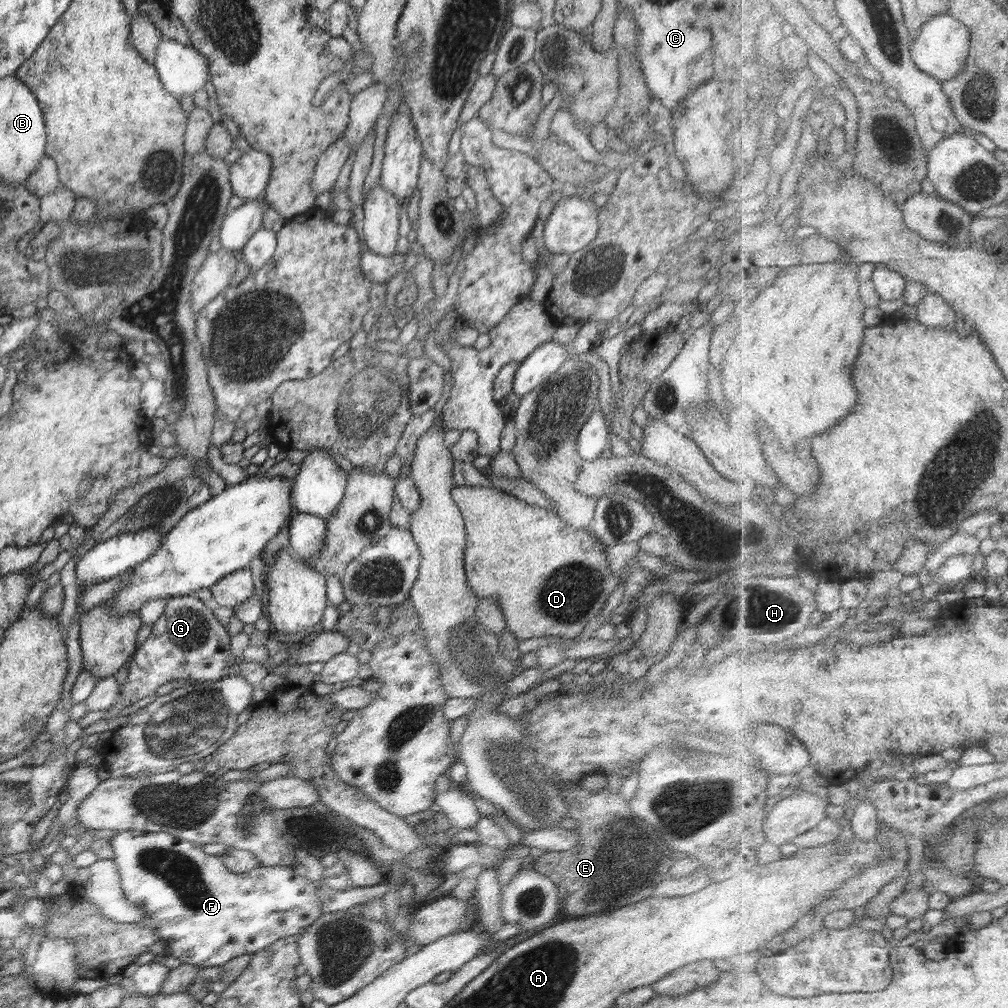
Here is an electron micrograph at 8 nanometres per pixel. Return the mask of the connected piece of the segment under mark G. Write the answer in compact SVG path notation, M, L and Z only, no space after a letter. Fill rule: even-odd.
M196 595L176 596L168 599L162 616L152 625L147 640L137 647L132 655L131 662L125 665L128 668L128 677L121 686L121 698L126 706L154 694L156 689L170 681L218 681L228 676L242 676L240 662L230 651L230 634L224 629L220 620L216 619L212 605L203 603Z

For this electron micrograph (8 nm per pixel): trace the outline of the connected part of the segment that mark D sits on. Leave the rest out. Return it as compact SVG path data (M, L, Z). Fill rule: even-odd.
M455 485L452 498L464 517L467 546L463 567L468 586L479 599L496 599L506 621L506 631L516 638L555 636L560 640L576 638L593 616L601 613L604 603L620 578L610 570L606 546L589 530L576 529L553 511L530 506L504 491L482 486Z

